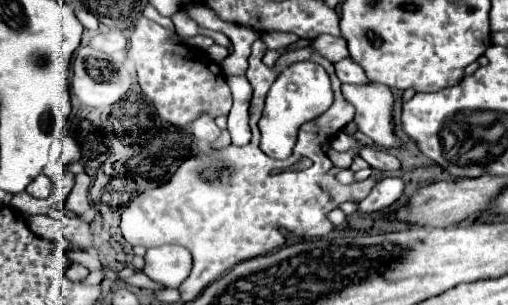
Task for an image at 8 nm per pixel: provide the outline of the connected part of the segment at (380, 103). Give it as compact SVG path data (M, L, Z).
M368 83L366 87L344 85L342 93L356 107L354 123L364 135L374 139L374 143L384 149L402 147L404 141L394 133L394 97L388 87L378 83Z

